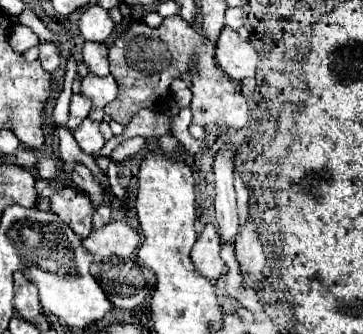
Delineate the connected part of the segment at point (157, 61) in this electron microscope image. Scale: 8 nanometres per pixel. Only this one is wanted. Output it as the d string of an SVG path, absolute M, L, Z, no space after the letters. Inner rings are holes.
M168 17L160 27L148 29L142 21L132 21L128 29L114 39L108 53L110 73L118 83L118 97L106 105L106 115L120 125L128 125L132 117L146 107L162 107L170 95L170 85L174 79L190 73L192 77L192 123L202 127L216 127L222 133L226 129L244 129L248 125L248 101L228 83L228 75L217 67L215 45L207 41L198 32L182 23L180 17ZM196 59L196 63L194 63ZM196 65L196 69L192 69Z

